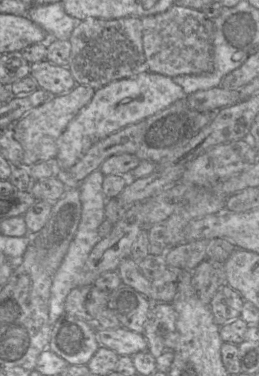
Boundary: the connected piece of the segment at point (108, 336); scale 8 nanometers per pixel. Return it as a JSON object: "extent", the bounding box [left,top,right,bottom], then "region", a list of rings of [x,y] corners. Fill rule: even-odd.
{"extent":[95,326,148,356],"region":[[[122,326],[115,329],[96,329],[95,336],[100,346],[115,351],[119,356],[132,356],[148,349],[143,333]]]}

